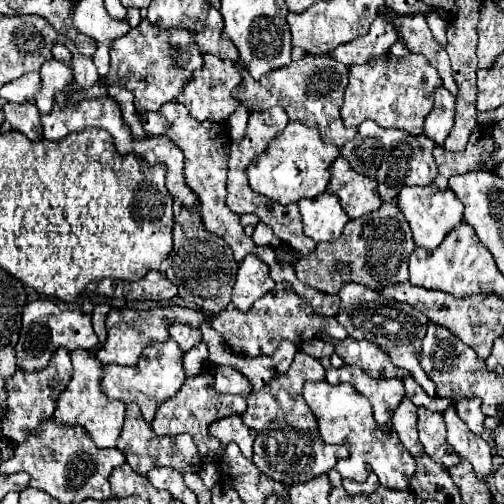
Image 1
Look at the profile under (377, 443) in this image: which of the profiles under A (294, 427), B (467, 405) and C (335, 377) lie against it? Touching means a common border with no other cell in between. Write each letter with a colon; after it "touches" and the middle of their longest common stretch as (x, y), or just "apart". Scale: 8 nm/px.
A: touches (315, 418)
B: apart
C: touches (362, 395)

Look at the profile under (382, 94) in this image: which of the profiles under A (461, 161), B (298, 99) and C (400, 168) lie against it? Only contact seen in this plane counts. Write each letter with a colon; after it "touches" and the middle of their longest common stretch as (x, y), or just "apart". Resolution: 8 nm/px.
A: apart
B: touches (342, 103)
C: touches (390, 128)

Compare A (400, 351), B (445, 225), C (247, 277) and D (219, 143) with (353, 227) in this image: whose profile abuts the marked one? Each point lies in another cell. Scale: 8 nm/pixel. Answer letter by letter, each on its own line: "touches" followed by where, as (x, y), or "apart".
A: touches (356, 282)
B: touches (406, 221)
C: apart
D: touches (310, 285)

